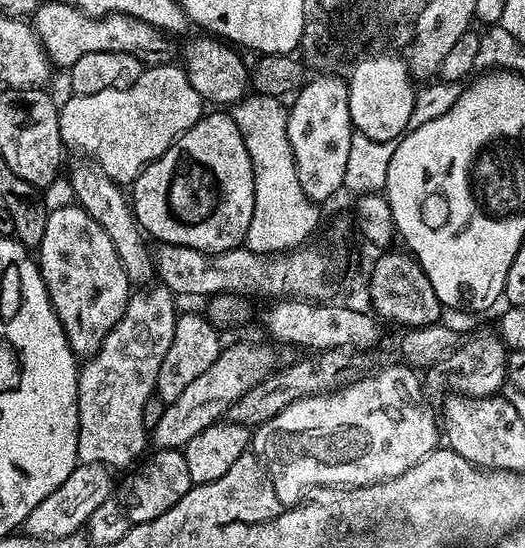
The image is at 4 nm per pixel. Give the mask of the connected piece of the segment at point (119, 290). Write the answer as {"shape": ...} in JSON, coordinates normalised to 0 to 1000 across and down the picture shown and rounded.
{"shape":[[[147,370],[99,380],[86,431],[70,456],[70,482],[109,582],[145,653],[175,651],[242,564],[253,522],[230,487],[215,436]]]}

